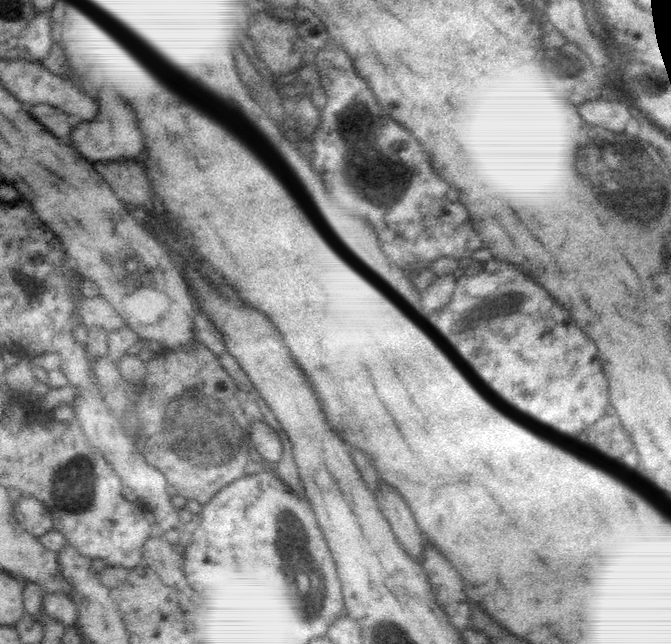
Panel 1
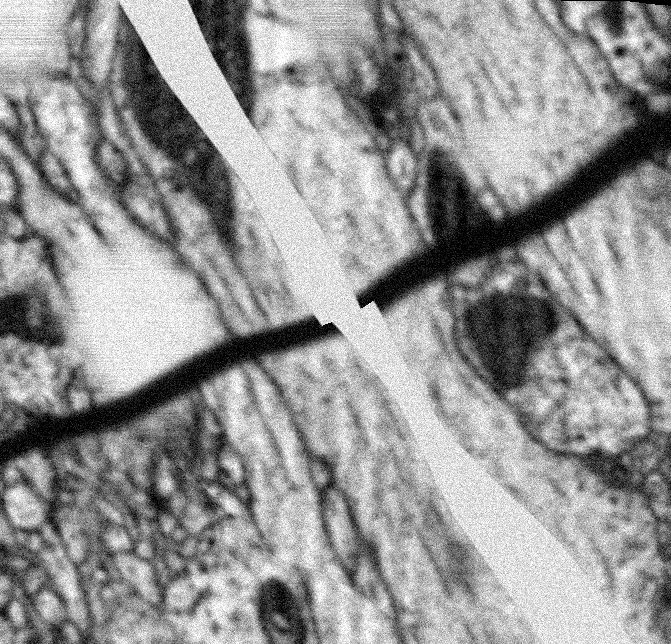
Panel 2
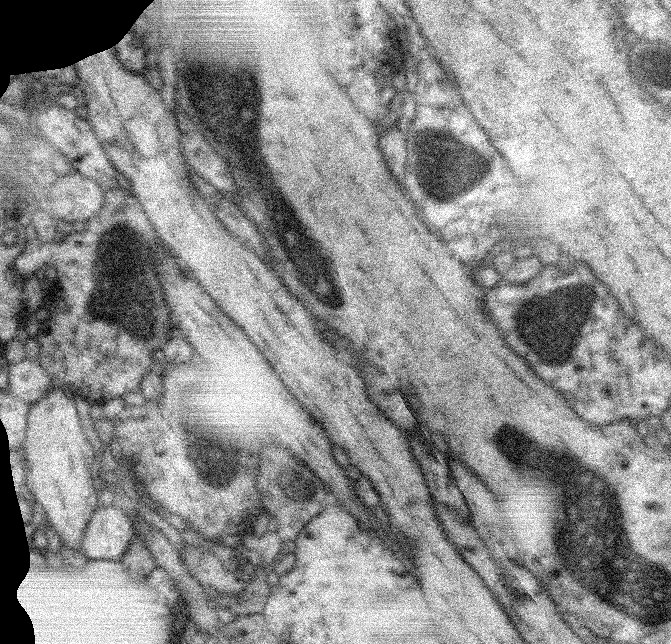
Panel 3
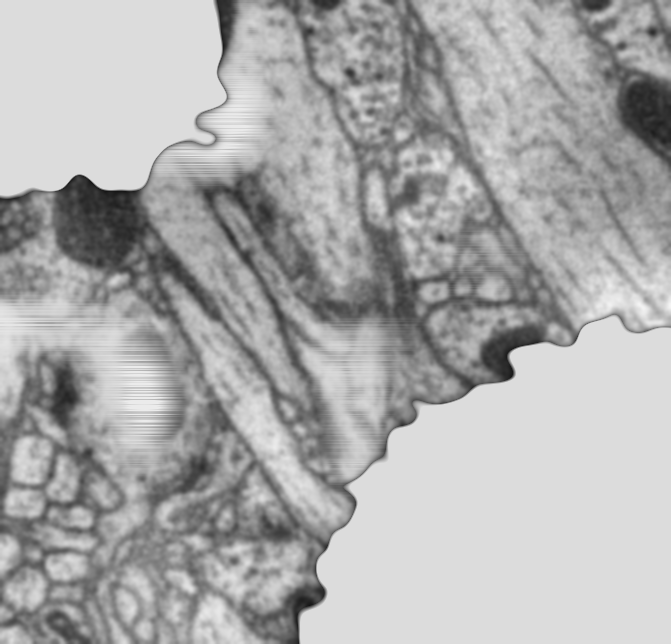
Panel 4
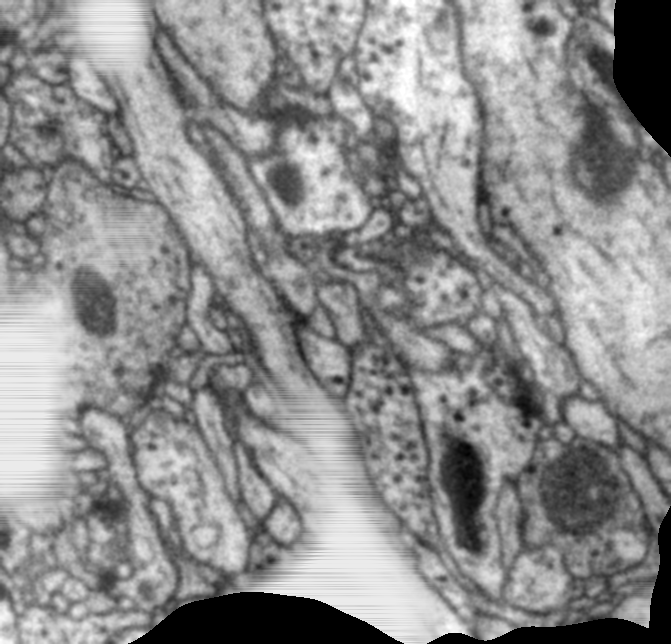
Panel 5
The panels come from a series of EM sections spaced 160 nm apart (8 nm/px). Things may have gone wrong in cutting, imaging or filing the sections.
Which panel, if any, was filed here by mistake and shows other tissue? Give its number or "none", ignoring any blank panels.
none

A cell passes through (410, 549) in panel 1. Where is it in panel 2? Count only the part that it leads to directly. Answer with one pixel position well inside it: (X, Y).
(344, 535)

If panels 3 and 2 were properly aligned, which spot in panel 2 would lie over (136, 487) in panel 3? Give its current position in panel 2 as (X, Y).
(44, 455)

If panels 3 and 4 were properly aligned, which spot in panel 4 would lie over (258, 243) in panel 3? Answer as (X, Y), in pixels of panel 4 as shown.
(223, 196)

